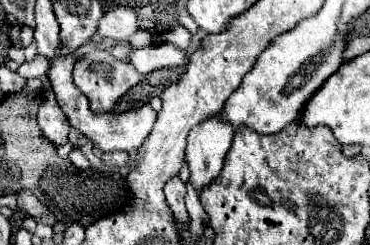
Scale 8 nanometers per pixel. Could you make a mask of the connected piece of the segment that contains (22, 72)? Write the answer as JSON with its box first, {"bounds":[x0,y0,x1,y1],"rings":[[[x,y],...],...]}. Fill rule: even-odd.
{"bounds":[18,55,50,79],"rings":[[[36,55],[32,61],[26,61],[18,67],[18,75],[24,77],[24,79],[30,79],[30,77],[42,77],[46,75],[50,69],[50,59],[46,59],[44,55]]]}

